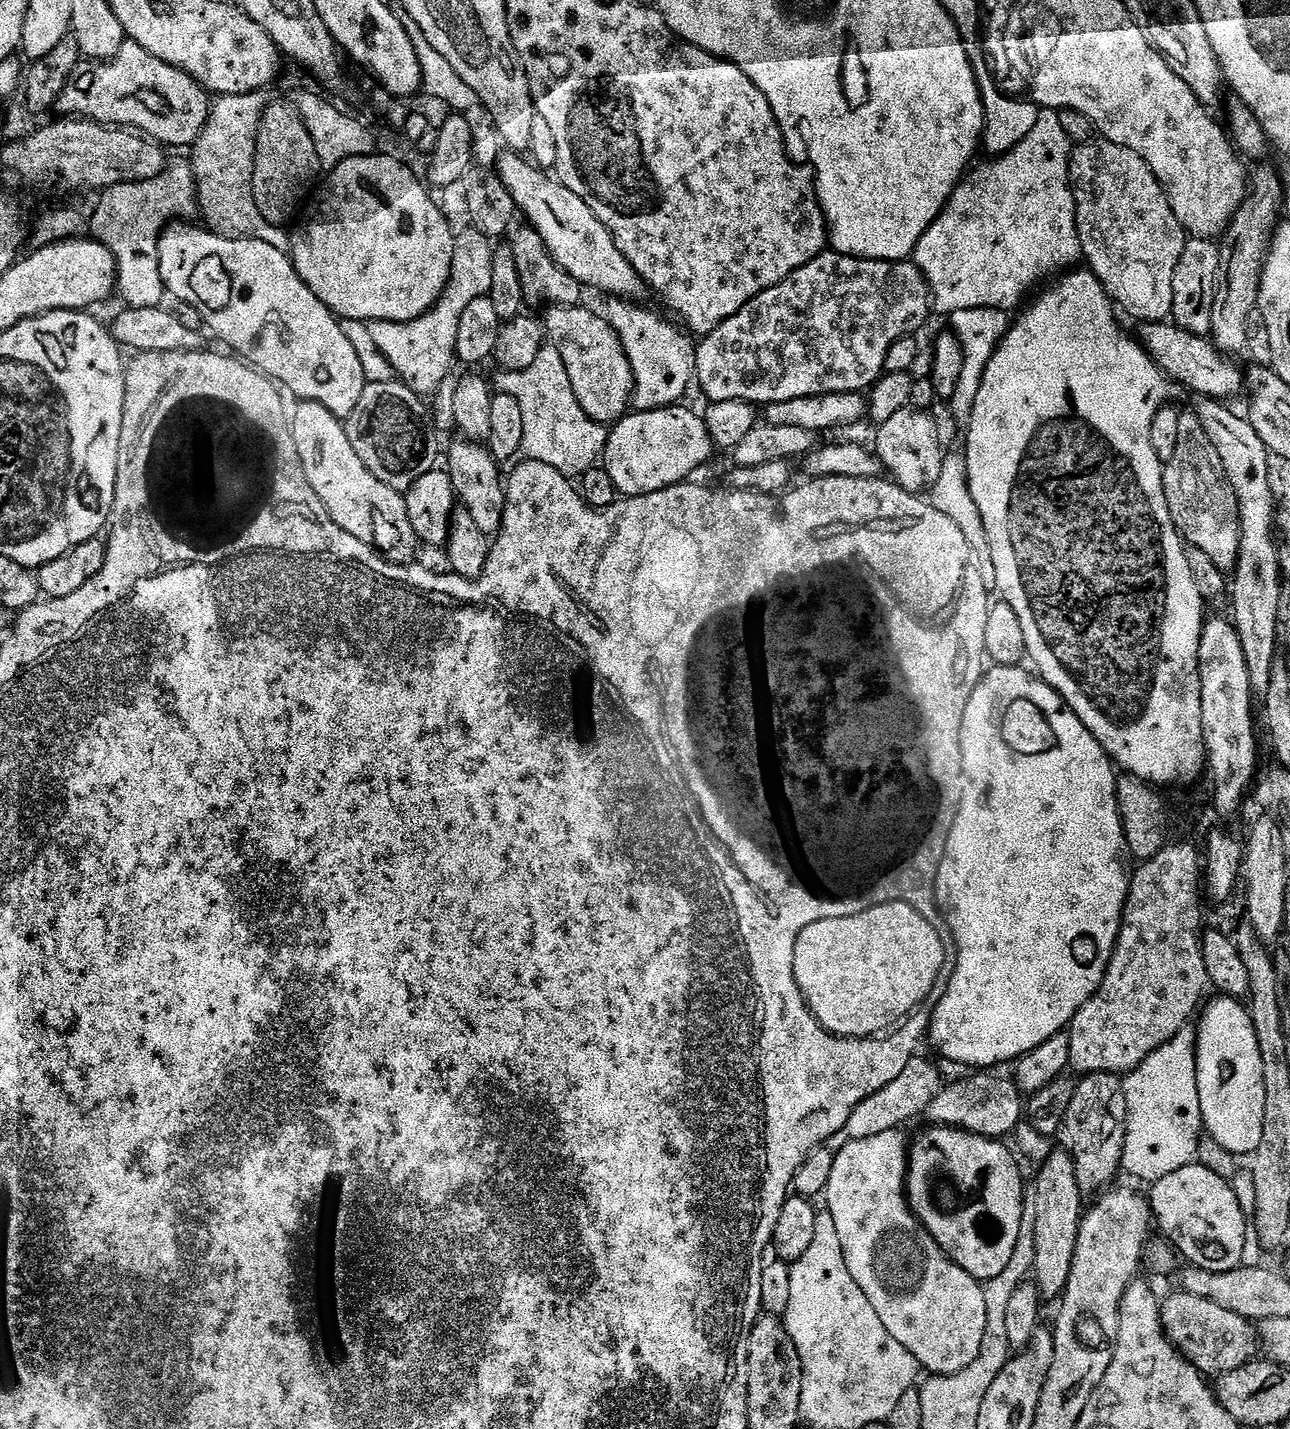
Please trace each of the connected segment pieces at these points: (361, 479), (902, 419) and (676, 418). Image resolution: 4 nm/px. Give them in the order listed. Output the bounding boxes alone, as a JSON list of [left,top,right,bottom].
[[290,402,413,546],[875,408,946,494],[602,404,716,496]]

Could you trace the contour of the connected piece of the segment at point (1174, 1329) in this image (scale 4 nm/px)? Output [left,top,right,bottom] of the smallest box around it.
[1160,1291,1258,1378]

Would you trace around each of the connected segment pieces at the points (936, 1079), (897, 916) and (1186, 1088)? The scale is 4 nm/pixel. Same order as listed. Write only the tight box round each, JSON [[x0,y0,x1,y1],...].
[[842,1058,941,1141],[794,902,944,1038],[1122,1042,1196,1182]]

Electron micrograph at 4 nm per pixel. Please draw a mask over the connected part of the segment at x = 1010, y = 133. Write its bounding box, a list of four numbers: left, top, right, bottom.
[955,24,1039,156]

